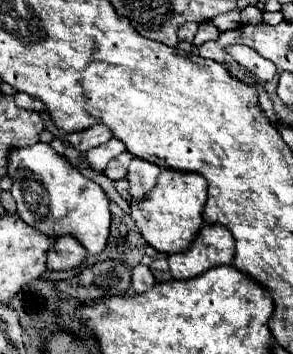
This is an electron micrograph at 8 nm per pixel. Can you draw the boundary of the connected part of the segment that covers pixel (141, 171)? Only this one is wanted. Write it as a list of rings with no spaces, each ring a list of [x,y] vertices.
[[[131,158],[131,164],[129,164],[131,188],[129,188],[129,192],[131,192],[133,200],[143,198],[155,186],[159,172],[161,172],[161,168],[155,166],[153,162],[147,162],[143,158]]]

